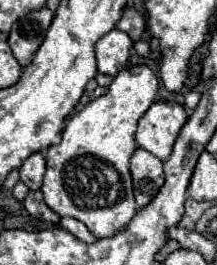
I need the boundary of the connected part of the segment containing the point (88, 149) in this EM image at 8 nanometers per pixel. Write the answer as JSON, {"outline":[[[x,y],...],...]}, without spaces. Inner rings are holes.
{"outline":[[[132,66],[122,70],[110,84],[108,92],[92,102],[86,104],[84,110],[76,112],[70,122],[64,128],[62,142],[56,146],[50,146],[46,152],[46,174],[44,174],[44,202],[58,214],[58,216],[70,216],[86,224],[86,228],[96,238],[110,238],[122,228],[128,226],[128,222],[136,214],[136,200],[132,192],[132,176],[130,176],[130,156],[134,154],[136,144],[136,124],[140,116],[152,106],[158,92],[158,78],[156,74],[144,66]]]}

